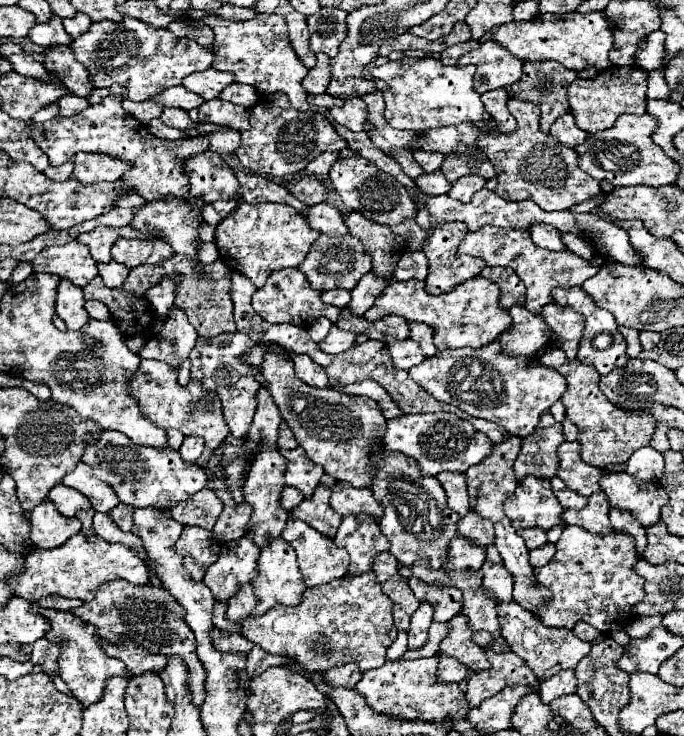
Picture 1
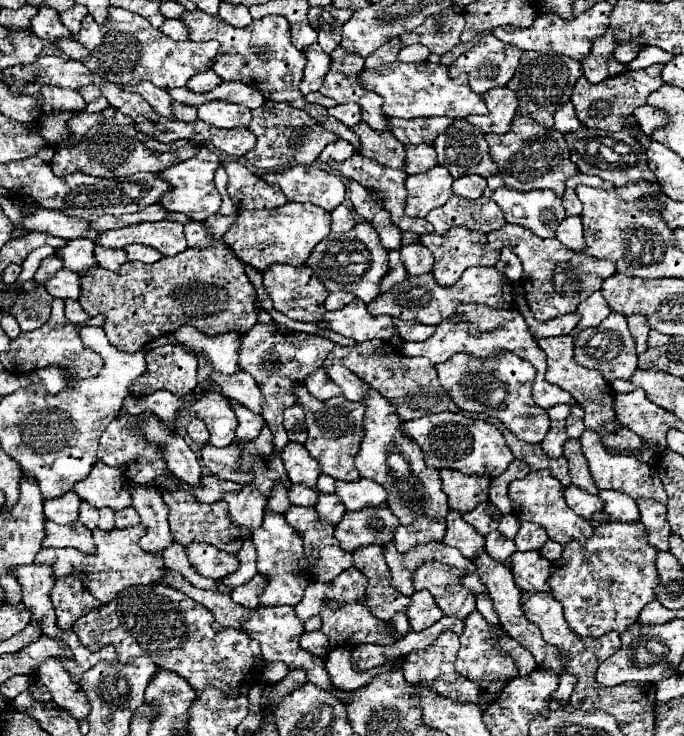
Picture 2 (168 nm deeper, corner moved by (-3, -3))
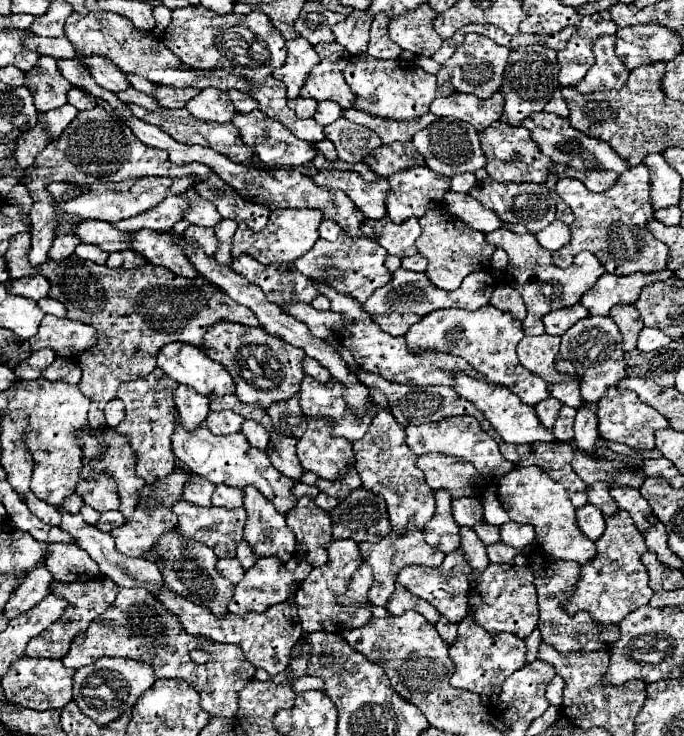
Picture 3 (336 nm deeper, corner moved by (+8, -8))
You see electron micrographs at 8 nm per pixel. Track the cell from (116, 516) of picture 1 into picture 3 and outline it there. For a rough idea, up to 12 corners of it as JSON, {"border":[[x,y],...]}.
{"border":[[118,510],[104,512],[96,528],[112,532],[124,524],[124,516]]}

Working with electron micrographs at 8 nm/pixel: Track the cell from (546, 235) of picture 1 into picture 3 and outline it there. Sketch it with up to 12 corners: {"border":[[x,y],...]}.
{"border":[[476,182],[470,196],[502,222],[538,232],[554,220],[546,184]]}

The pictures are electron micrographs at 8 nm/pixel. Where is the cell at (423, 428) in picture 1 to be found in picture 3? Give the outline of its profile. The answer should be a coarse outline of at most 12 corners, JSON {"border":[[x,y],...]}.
{"border":[[474,416],[408,426],[418,456],[472,462],[492,484],[514,468]]}

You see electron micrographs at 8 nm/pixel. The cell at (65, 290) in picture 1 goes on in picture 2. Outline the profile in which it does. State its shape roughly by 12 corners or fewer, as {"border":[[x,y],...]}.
{"border":[[61,269],[45,283],[53,297],[79,299],[81,277]]}

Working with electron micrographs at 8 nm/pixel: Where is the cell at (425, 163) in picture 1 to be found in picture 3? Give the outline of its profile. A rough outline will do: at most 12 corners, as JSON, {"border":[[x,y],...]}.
{"border":[[392,142],[364,158],[376,174],[388,178],[424,164],[412,142]]}

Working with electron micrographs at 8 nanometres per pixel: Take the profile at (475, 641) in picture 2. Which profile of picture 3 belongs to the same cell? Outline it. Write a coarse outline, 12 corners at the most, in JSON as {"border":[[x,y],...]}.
{"border":[[470,616],[450,646],[450,684],[498,702],[502,682],[526,664],[526,644],[490,636]]}

